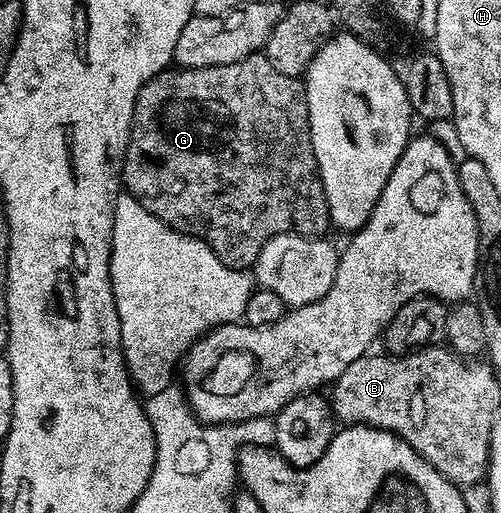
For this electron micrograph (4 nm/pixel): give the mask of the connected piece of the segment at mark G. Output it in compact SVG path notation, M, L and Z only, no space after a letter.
M262 54L247 56L237 62L229 62L225 66L205 66L204 68L181 68L159 73L150 80L137 94L137 102L131 119L131 133L127 143L127 153L123 159L121 173L122 187L149 214L153 214L162 224L169 225L172 230L182 236L192 236L205 242L213 250L213 254L225 266L247 270L254 265L261 254L265 242L277 234L295 232L298 236L319 238L326 228L332 227L329 206L325 198L323 183L319 177L317 158L313 154L313 142L309 130L309 110L307 109L307 94L304 85L294 76L286 76L269 66L267 57Z

